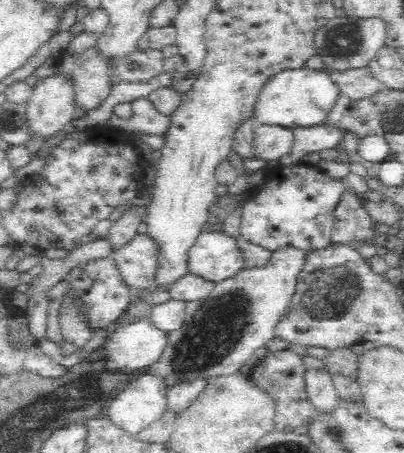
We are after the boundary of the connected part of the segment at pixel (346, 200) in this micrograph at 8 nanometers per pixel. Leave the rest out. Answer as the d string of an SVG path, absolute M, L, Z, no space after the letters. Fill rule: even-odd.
M352 189L341 191L333 211L332 242L348 243L360 240L372 242L373 222L369 220L363 203L364 200Z

